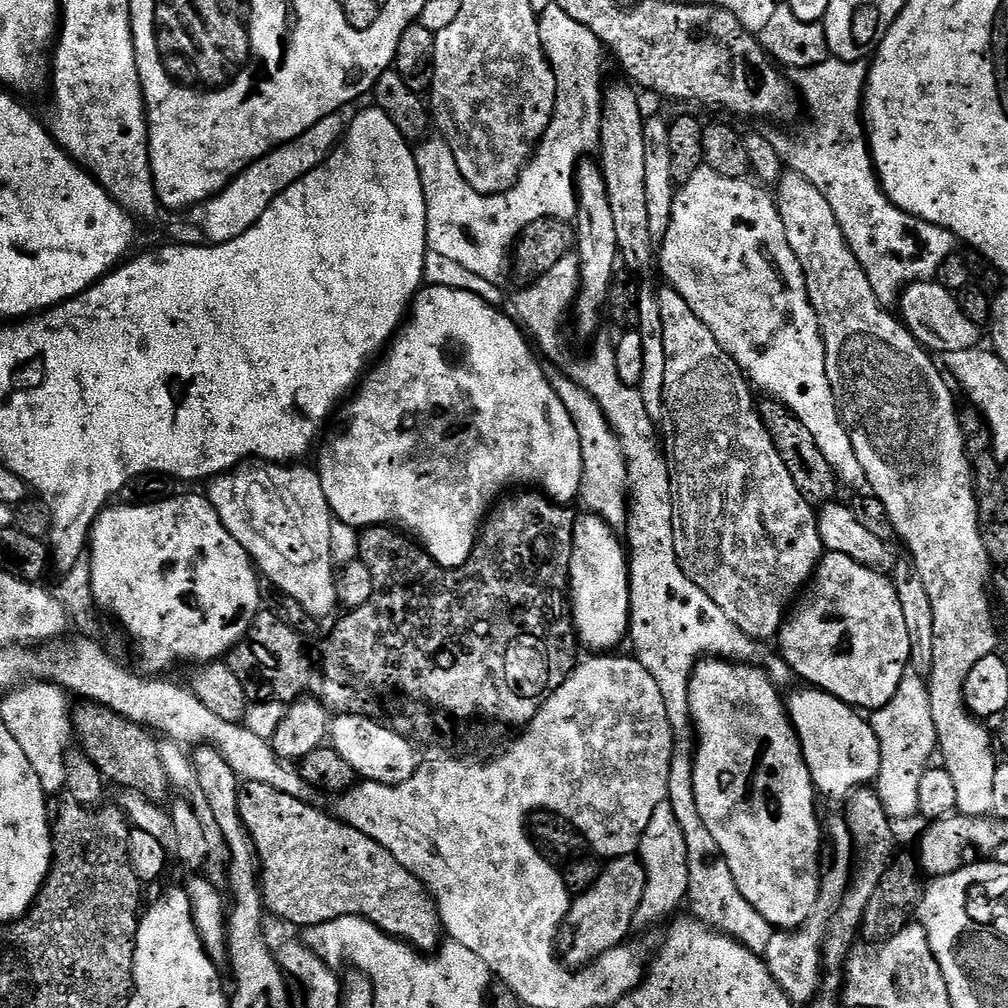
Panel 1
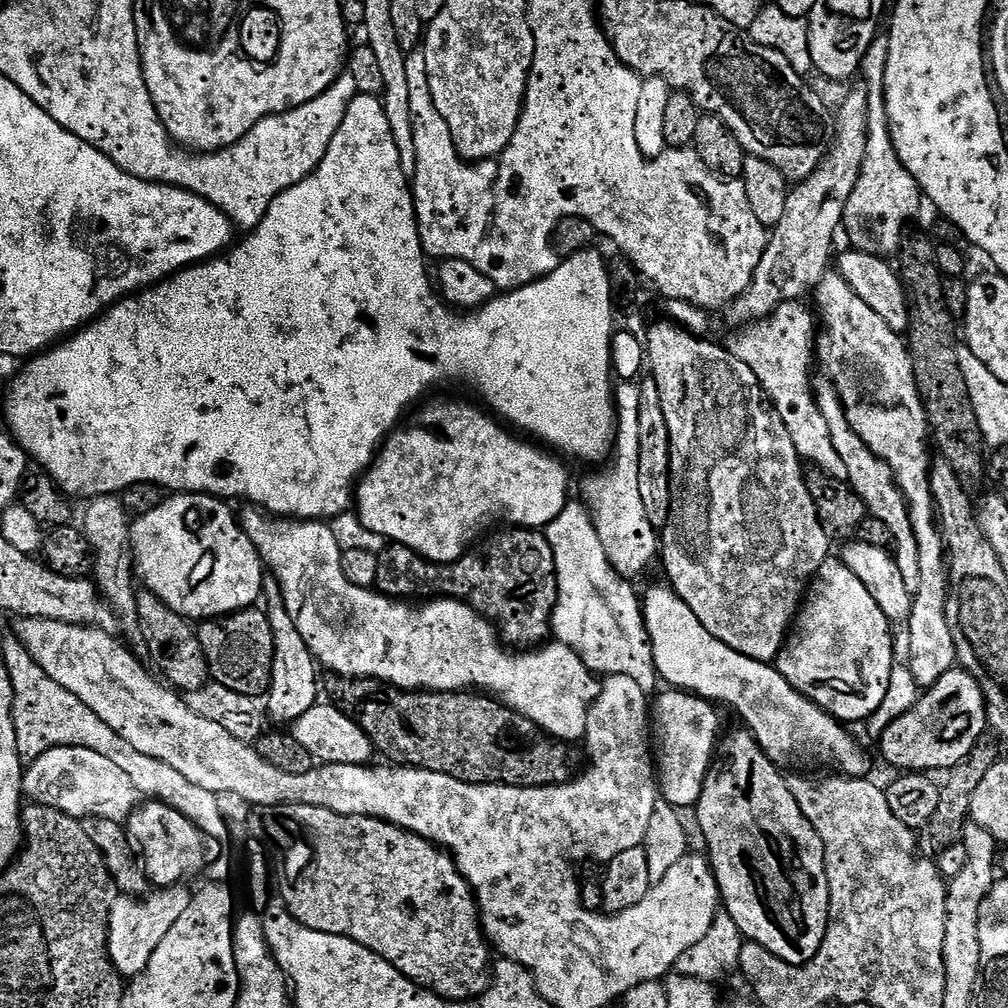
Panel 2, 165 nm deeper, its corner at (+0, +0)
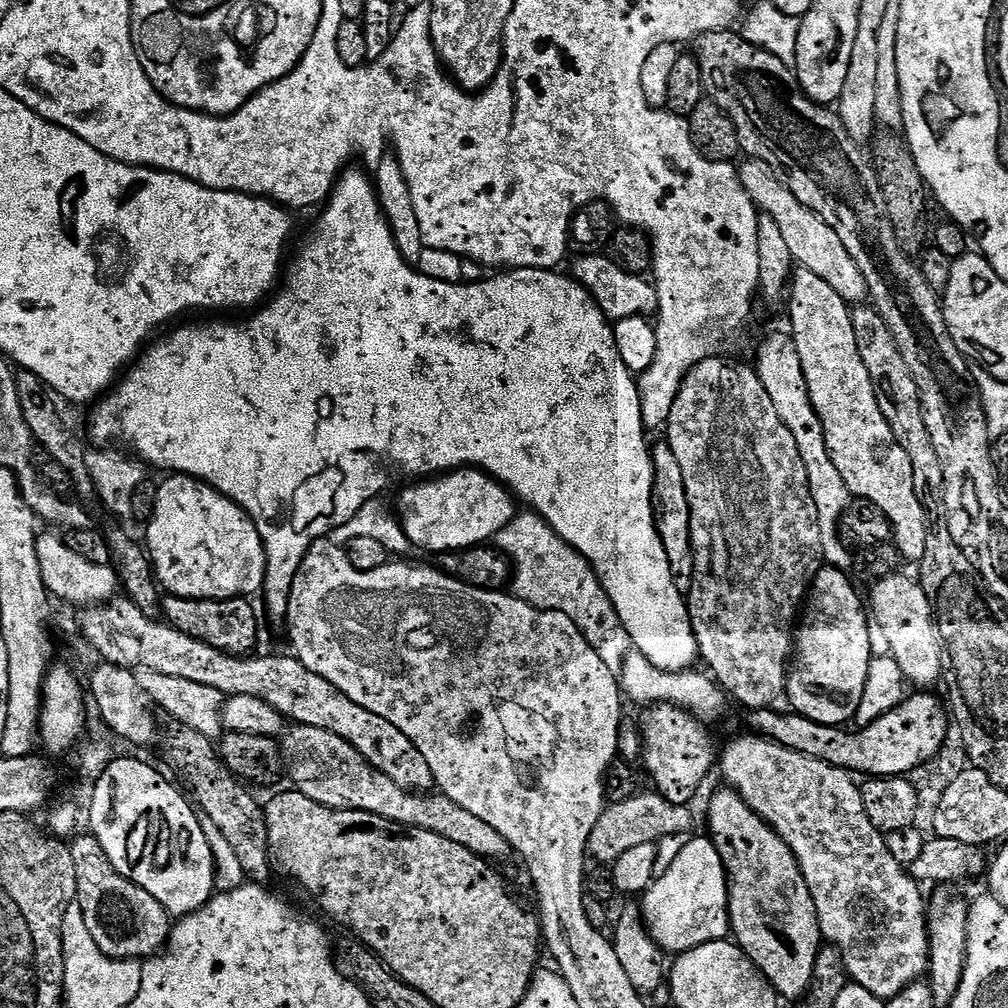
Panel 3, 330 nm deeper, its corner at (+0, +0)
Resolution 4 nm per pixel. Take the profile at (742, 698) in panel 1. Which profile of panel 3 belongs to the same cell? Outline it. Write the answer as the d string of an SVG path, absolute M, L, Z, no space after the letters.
M727 787L712 796L708 804L710 838L728 873L728 922L731 939L758 966L762 975L771 982L781 997L799 1001L812 986L814 962L822 947L820 923L810 894L810 886L802 874L790 846L772 827L740 797L740 793Z

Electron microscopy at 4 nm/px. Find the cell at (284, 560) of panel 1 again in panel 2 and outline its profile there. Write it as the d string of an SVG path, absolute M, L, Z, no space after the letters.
M248 506L245 509L244 516L242 512L244 533L248 535L250 542L254 542L260 559L271 570L276 581L280 583L286 610L290 614L290 618L294 618L294 626L298 626L298 634L302 634L302 639L306 641L306 646L312 652L312 656L316 659L317 665L324 667L325 664L330 670L329 673L337 676L355 678L357 680L378 680L381 684L387 684L391 687L403 688L405 690L463 692L465 690L476 689L481 693L499 700L507 708L513 708L518 714L530 718L530 722L537 724L543 732L547 732L554 740L580 742L587 737L588 715L592 709L592 703L596 701L596 695L600 692L600 684L598 683L597 677L587 668L586 663L583 662L578 653L570 646L559 642L548 642L543 646L537 647L535 650L509 650L502 643L495 623L480 615L471 604L465 601L453 600L451 598L432 598L427 602L408 603L400 598L386 596L379 590L354 586L350 582L346 582L346 574L342 574L342 558L340 557L342 549L338 546L338 538L334 538L331 527L325 521L277 518L255 506Z

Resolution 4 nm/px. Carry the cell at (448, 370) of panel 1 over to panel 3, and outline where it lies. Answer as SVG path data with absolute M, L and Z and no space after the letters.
M458 468L455 472L445 472L435 478L409 483L405 488L408 489L400 496L398 515L400 524L406 530L406 538L410 538L417 549L425 548L435 554L460 552L464 548L487 545L518 515L518 504L512 493L479 468Z

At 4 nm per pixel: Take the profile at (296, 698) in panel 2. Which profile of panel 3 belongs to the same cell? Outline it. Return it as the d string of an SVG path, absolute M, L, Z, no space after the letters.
M355 166L340 173L322 211L312 237L296 256L296 269L283 277L275 295L259 310L253 311L249 320L241 324L227 324L224 318L213 319L216 320L213 324L181 323L176 326L181 328L165 331L145 347L115 387L91 409L95 443L108 446L111 440L117 440L120 444L129 444L136 448L135 455L145 465L152 467L153 464L156 468L169 468L167 471L172 474L193 476L235 502L252 519L264 543L264 608L269 618L280 625L288 619L292 587L296 585L296 575L310 546L325 539L338 526L350 522L366 502L384 494L380 492L387 490L388 479L412 482L417 478L435 478L445 472L455 472L458 468L479 468L503 484L521 505L544 519L590 564L621 618L622 626L629 632L635 651L663 672L689 671L695 665L692 663L697 663L700 647L690 622L685 593L678 590L670 574L670 562L656 529L652 509L652 448L644 437L646 429L638 380L626 362L622 362L613 325L604 319L591 294L571 275L564 273L563 276L560 270L551 268L514 268L483 280L456 284L443 284L424 272L416 272L420 270L408 264L395 245L373 177L359 172Z

